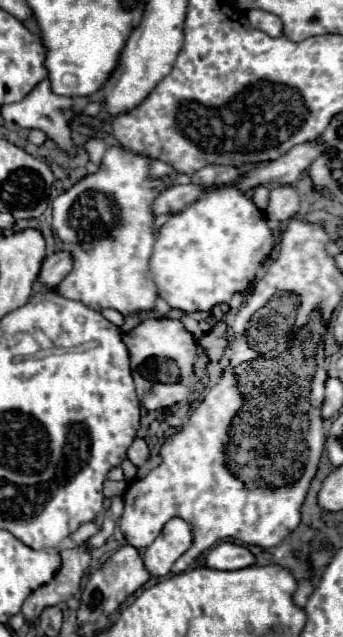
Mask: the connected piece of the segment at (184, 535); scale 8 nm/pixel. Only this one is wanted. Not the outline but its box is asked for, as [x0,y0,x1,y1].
[143,517,191,577]

